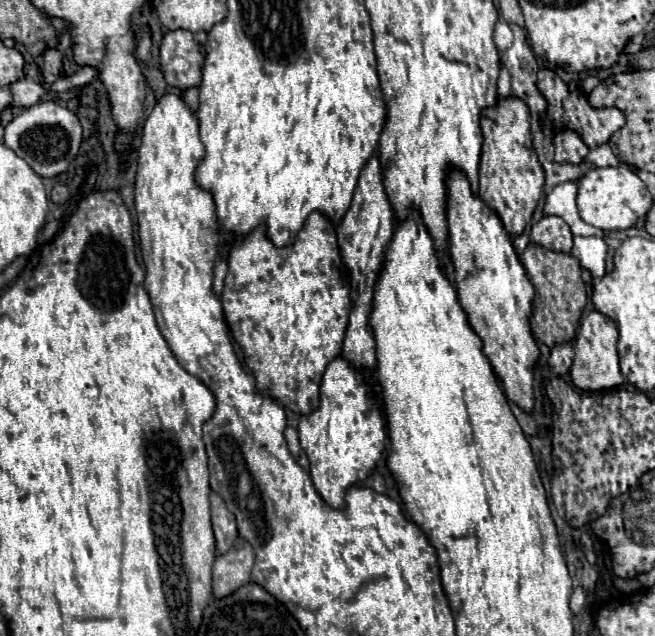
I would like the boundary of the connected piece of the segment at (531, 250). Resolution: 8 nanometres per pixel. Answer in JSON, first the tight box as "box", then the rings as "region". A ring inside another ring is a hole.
{"box":[520,243,586,347],"region":[[[530,243],[526,251],[520,255],[520,261],[528,273],[530,283],[536,289],[534,297],[534,313],[530,319],[532,333],[538,341],[548,347],[556,347],[568,343],[576,335],[576,327],[586,305],[586,285],[580,277],[580,263],[570,253],[558,253],[544,249],[536,243]]]}

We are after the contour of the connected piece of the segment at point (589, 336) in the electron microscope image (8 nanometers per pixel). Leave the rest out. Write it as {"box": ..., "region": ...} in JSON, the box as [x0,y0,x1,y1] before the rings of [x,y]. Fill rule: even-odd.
{"box":[570,311,624,391],"region":[[[592,311],[580,325],[580,331],[576,335],[574,341],[574,363],[570,369],[572,375],[572,383],[578,389],[584,391],[600,391],[600,389],[612,389],[624,383],[624,377],[620,373],[620,363],[618,363],[618,351],[616,351],[616,343],[618,343],[618,329],[616,323],[606,317],[600,311]]]}

